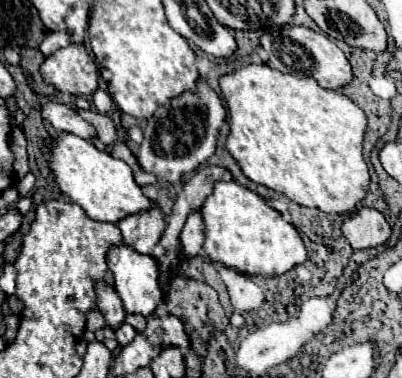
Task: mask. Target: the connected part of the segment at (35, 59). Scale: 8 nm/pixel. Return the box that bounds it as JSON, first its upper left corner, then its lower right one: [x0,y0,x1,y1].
[21,48,57,96]

